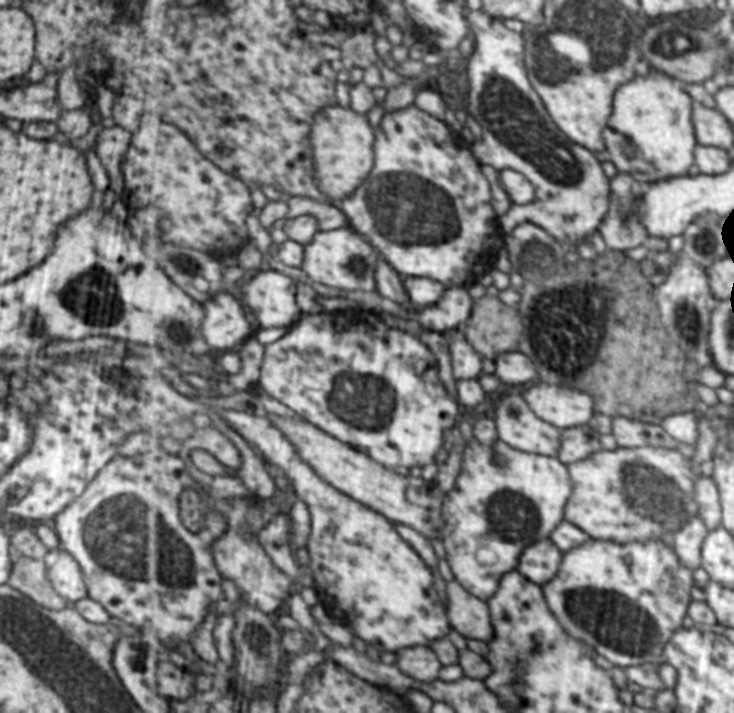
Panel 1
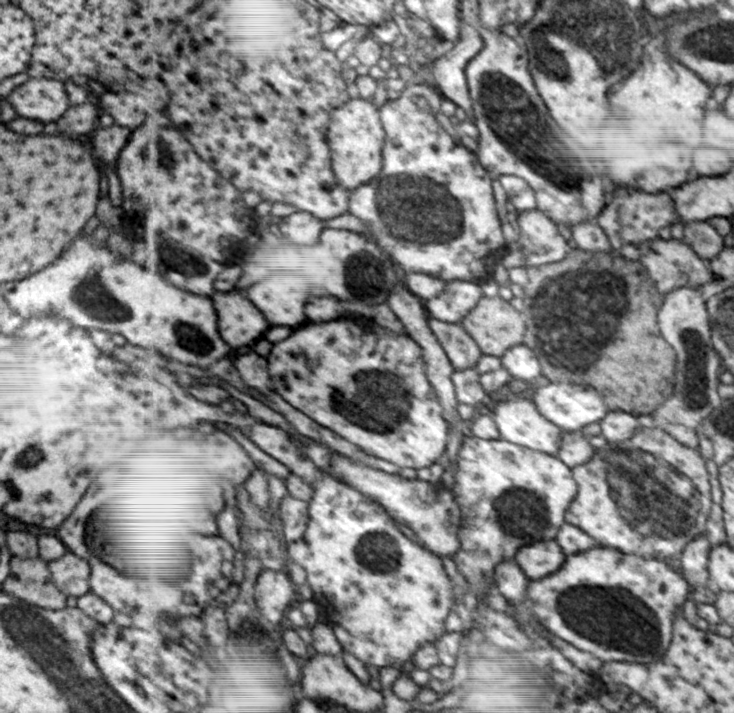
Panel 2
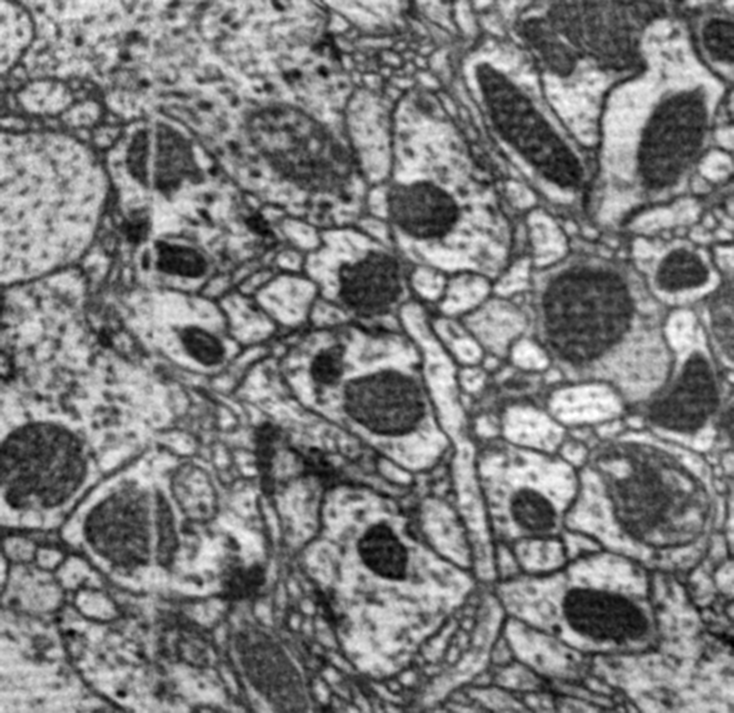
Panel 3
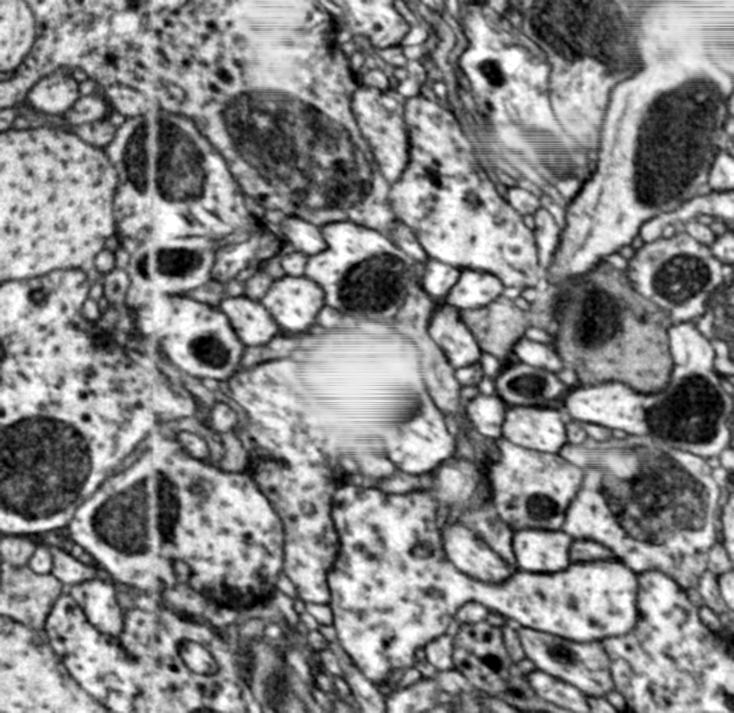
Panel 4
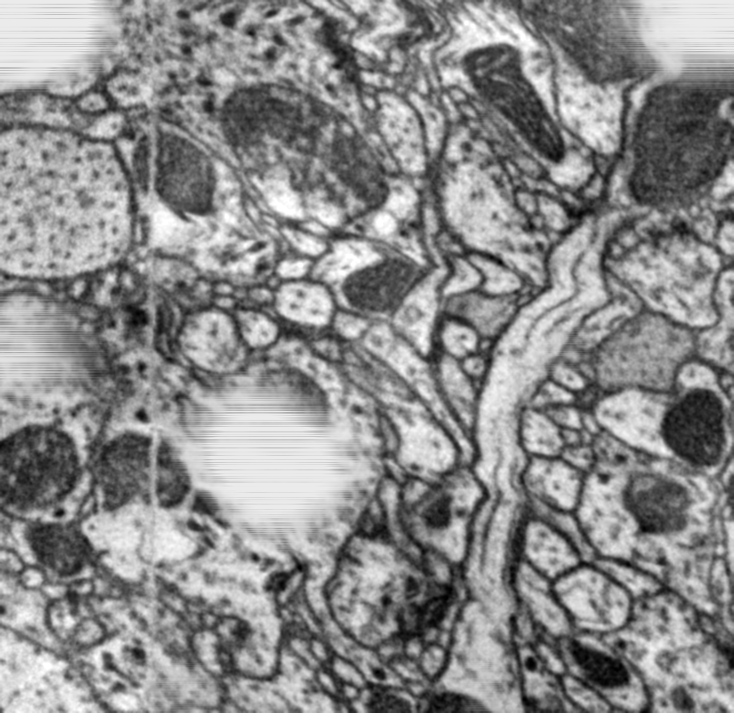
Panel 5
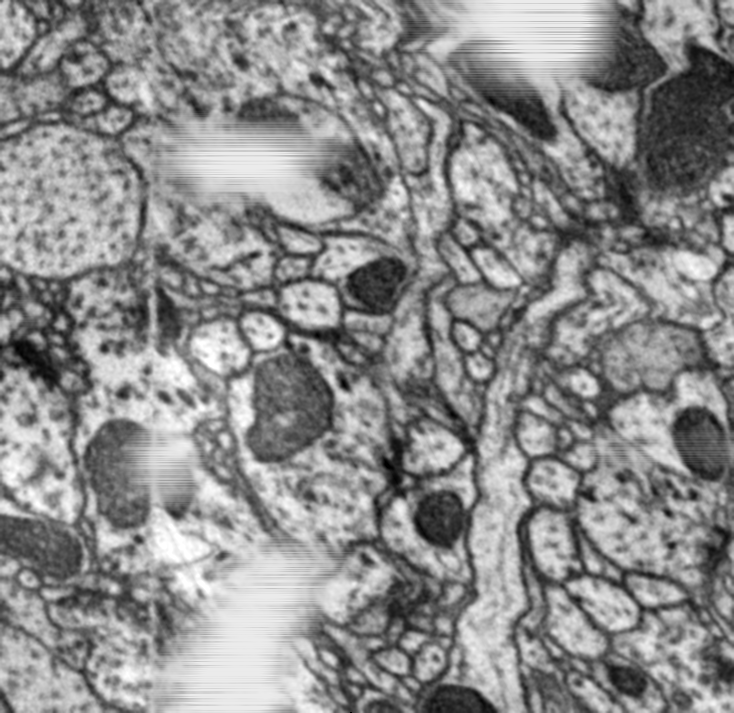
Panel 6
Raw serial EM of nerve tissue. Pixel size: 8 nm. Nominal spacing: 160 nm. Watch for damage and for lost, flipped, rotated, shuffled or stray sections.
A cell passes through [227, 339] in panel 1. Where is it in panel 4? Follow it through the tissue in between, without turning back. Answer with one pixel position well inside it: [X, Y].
[254, 324]

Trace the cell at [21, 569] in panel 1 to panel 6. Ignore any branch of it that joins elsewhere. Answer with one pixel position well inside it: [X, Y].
[21, 608]

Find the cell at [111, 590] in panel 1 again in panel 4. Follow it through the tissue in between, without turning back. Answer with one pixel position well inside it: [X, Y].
[168, 517]

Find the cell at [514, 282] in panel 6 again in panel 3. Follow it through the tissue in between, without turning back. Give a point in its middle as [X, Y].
[465, 293]

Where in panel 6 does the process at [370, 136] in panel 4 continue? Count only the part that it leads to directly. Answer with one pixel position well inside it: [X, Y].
[412, 130]

